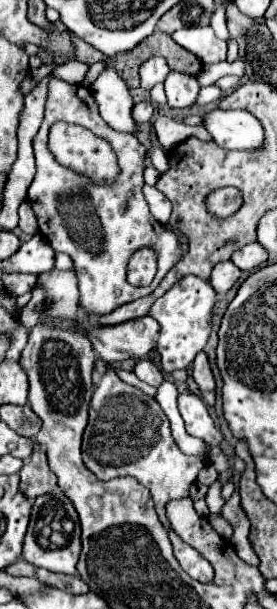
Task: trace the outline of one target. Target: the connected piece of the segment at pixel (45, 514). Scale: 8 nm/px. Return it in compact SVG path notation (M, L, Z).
M54 489L52 493L46 493L42 497L36 497L32 507L32 519L30 519L26 541L24 541L22 559L26 559L28 563L36 567L44 567L48 571L74 575L80 551L82 551L80 521L72 501L60 489Z

